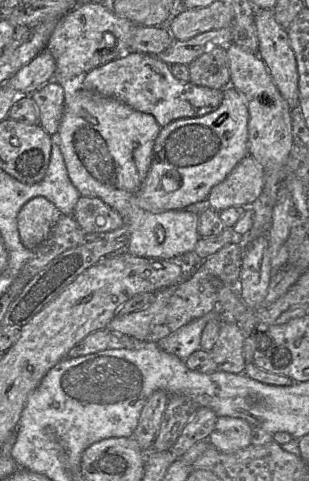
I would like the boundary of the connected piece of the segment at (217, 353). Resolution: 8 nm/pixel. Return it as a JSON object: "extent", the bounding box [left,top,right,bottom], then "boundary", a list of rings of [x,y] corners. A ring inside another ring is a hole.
{"extent":[210,322,245,374],"boundary":[[[224,322],[218,338],[210,350],[217,370],[232,374],[243,374],[245,360],[243,343],[245,334],[235,322]]]}

